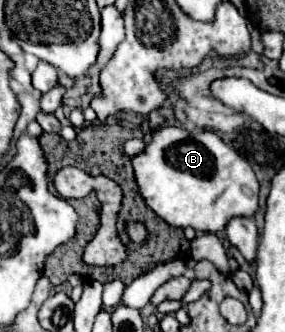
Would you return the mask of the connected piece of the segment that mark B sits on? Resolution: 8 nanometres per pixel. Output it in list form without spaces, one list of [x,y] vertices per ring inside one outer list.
[[[167,125],[153,133],[151,143],[147,143],[141,155],[133,157],[133,171],[145,203],[173,227],[193,227],[205,233],[223,233],[225,225],[233,217],[253,217],[259,209],[259,183],[253,169],[249,169],[249,163],[235,149],[227,147],[213,131],[187,131],[179,125]]]

